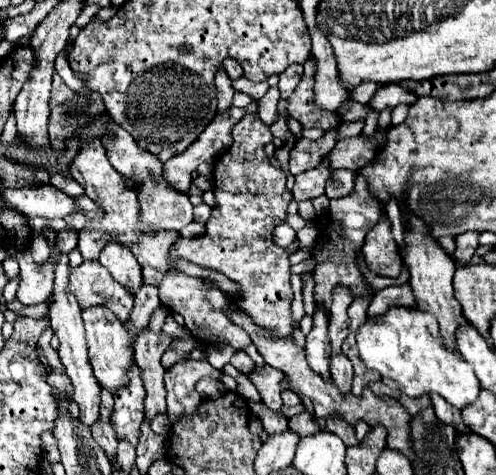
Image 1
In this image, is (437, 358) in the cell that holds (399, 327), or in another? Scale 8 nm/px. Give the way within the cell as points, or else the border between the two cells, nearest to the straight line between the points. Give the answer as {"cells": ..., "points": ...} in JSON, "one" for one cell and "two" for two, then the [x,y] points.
{"cells":"one","points":[[415,345]]}

